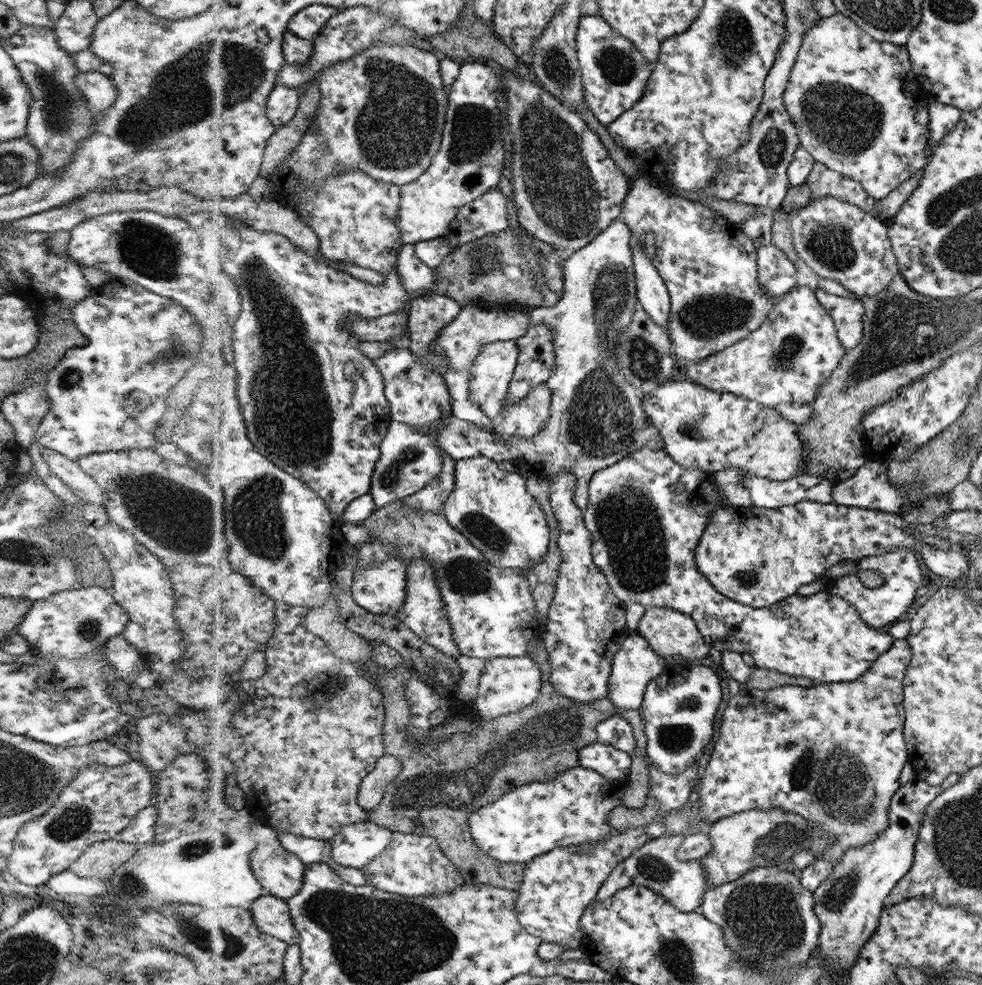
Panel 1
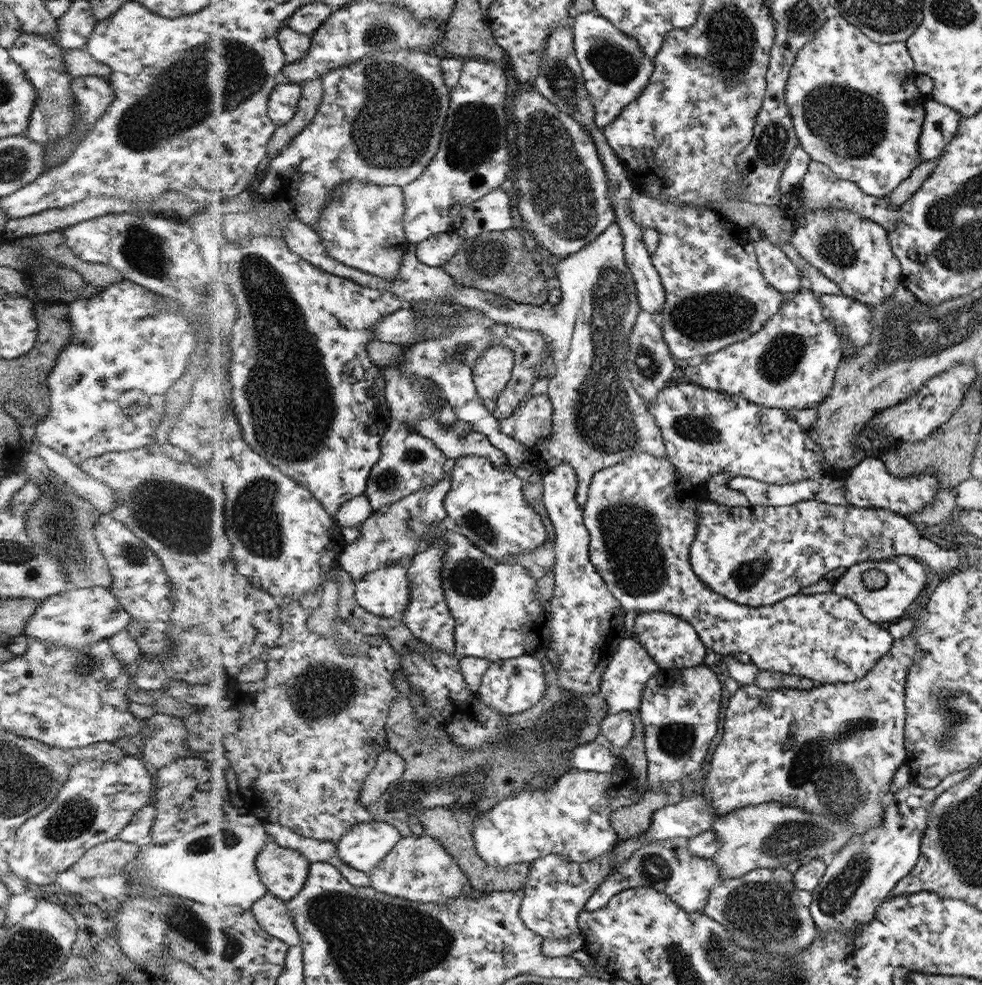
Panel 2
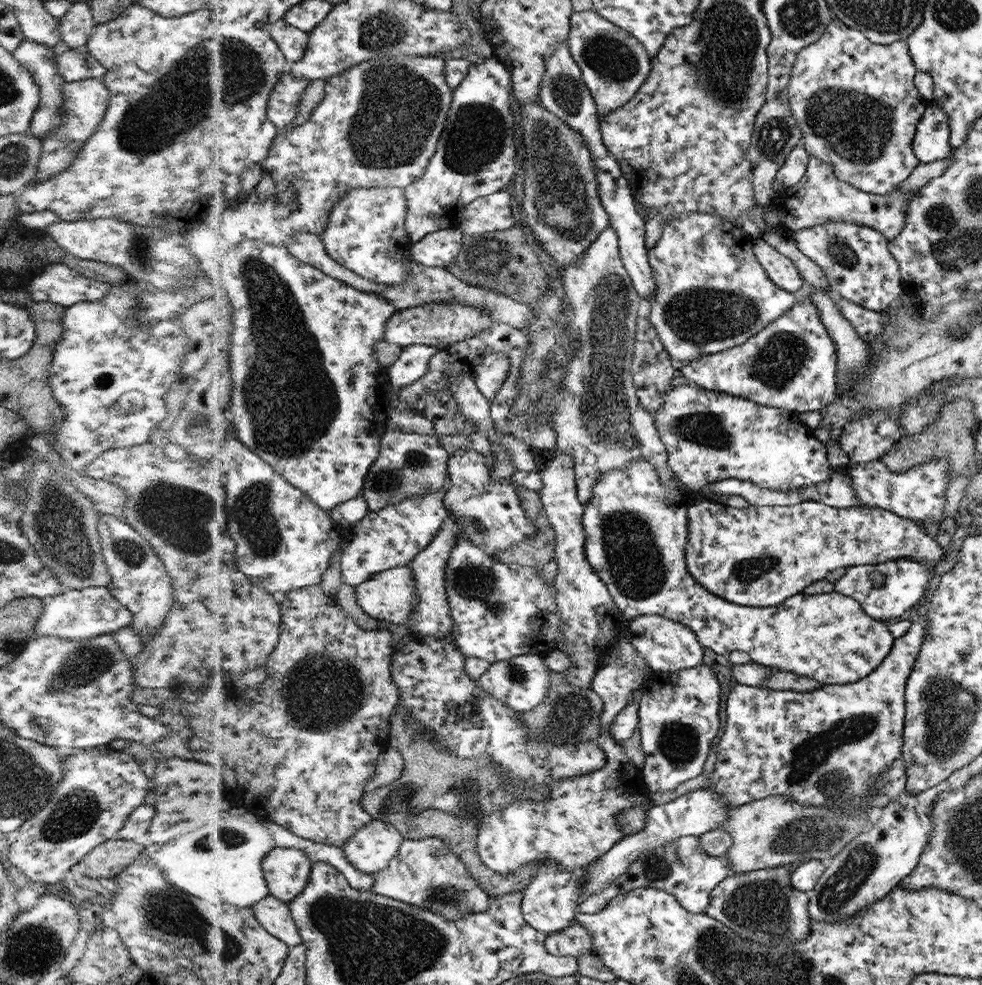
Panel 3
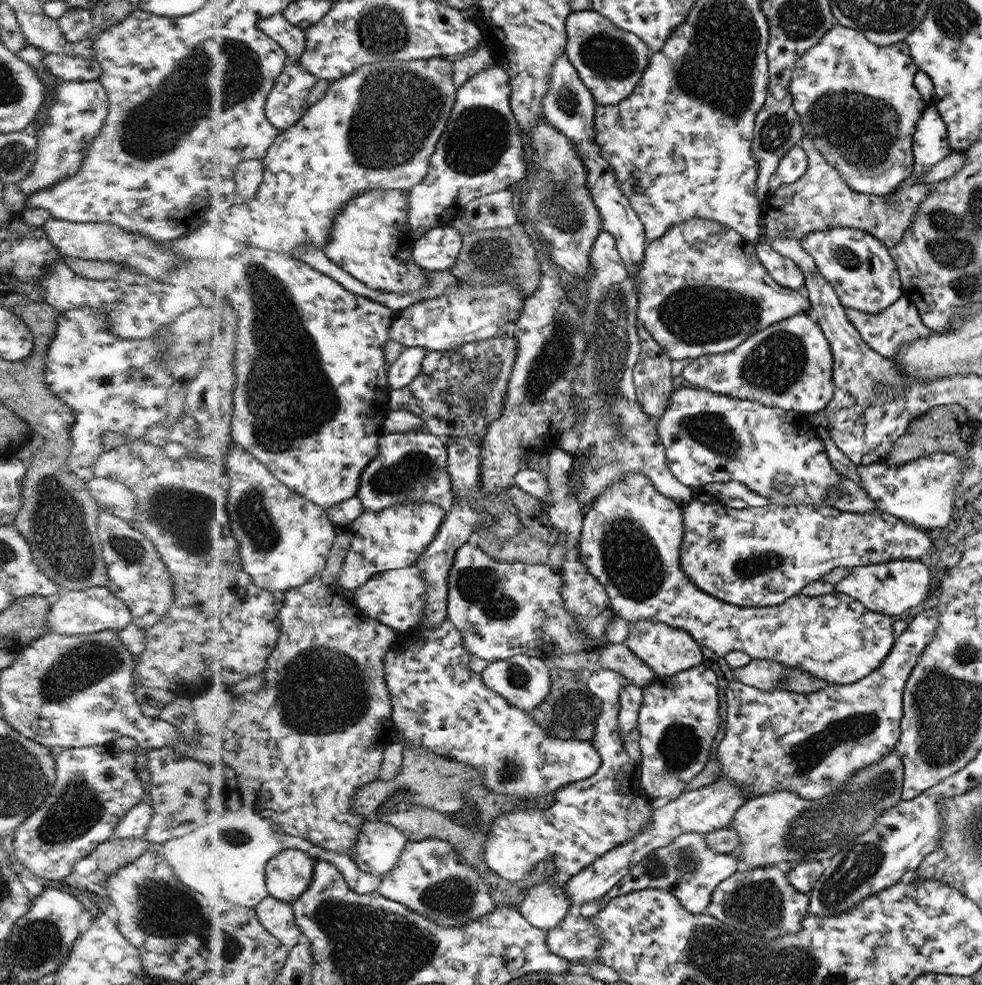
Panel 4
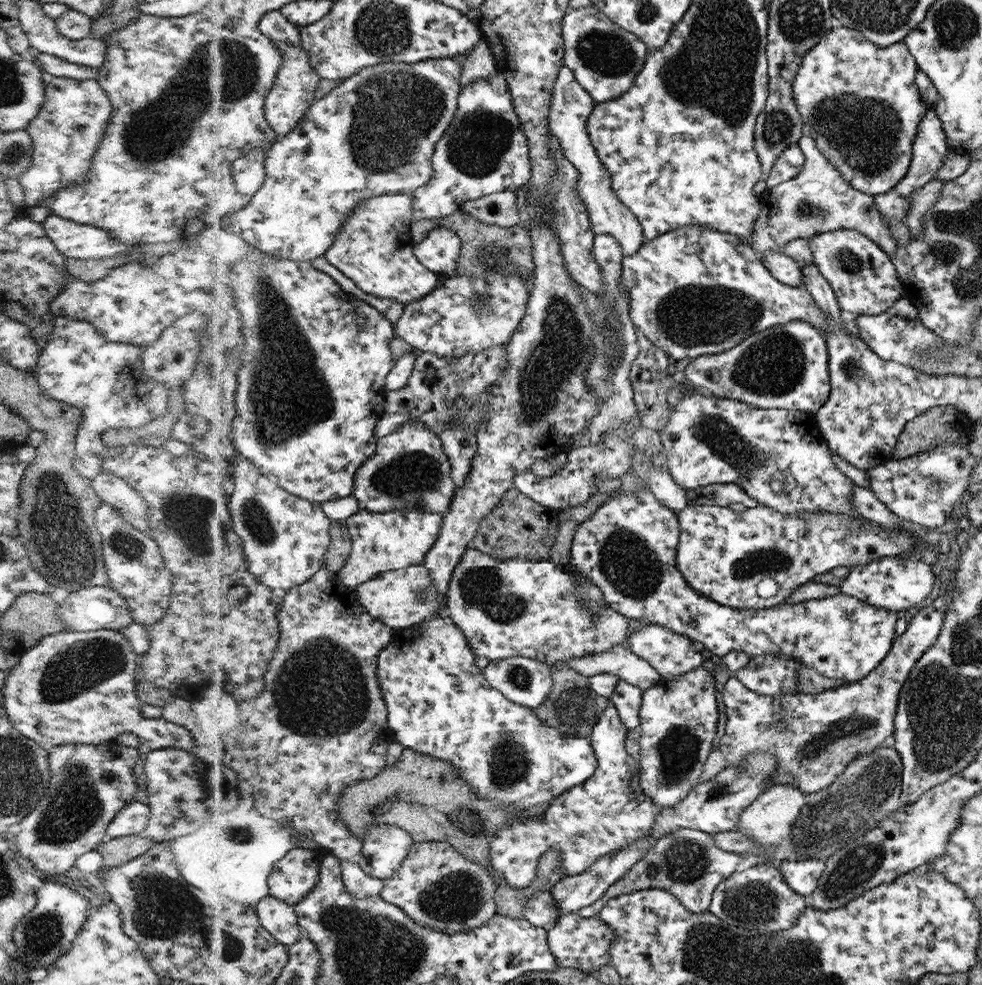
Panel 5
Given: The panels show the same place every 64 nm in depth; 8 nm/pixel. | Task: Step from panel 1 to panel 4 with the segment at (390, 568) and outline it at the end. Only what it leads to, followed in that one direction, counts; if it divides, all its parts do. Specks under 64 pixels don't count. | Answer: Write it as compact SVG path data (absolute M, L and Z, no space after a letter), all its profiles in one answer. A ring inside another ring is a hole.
M413 565L402 569L386 570L369 582L355 589L358 608L372 619L381 621L396 631L409 631L423 620L423 609L427 605L427 582L423 580L423 570Z

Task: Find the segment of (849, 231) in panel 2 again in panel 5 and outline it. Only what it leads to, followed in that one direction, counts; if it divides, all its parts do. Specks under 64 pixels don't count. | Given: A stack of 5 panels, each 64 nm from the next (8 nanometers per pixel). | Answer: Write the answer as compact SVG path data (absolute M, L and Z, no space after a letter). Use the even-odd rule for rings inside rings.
M839 229L817 234L808 240L812 262L834 289L843 315L850 318L855 315L875 316L886 312L901 296L902 283L890 256L866 235L856 230Z

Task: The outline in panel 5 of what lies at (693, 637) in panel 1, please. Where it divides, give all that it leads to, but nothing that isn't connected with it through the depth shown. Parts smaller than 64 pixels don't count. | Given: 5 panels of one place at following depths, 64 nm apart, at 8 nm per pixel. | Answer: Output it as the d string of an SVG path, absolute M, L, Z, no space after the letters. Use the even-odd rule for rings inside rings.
M649 623L648 626L641 626L636 632L630 634L630 637L626 637L625 641L633 654L645 660L663 679L669 680L673 677L683 676L683 673L697 669L703 662L701 654L693 647L690 638L666 630L665 627L658 626L658 624Z

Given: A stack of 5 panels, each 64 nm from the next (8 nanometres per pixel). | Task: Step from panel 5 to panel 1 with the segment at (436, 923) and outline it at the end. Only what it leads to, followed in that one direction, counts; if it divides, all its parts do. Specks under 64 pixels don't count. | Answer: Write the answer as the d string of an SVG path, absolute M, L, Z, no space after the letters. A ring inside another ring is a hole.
M395 832L392 842L378 858L375 858L362 872L367 881L384 890L385 893L399 894L409 898L430 898L454 892L459 885L466 884L463 875L454 863L442 852L435 838L417 836L407 832Z

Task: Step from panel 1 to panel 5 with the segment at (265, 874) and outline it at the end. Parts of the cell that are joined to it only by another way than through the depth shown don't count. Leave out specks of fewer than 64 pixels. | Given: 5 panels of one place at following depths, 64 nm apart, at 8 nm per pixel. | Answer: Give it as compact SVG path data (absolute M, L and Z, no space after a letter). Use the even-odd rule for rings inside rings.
M294 848L271 872L270 896L291 906L301 903L319 884L322 860L326 852Z

